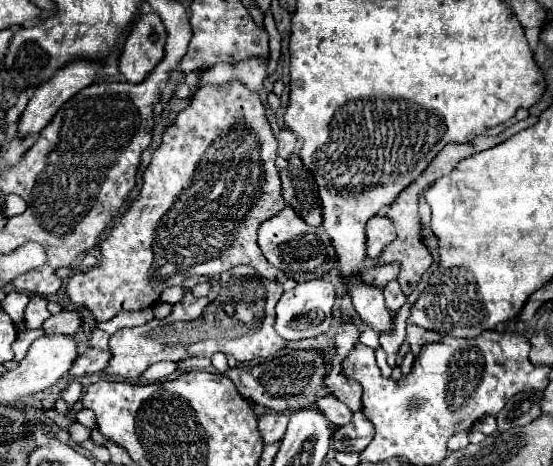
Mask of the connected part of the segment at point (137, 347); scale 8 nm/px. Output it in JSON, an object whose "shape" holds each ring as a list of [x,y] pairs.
{"shape":[[[235,267],[221,273],[221,283],[209,295],[193,297],[191,291],[173,305],[171,315],[153,319],[141,327],[119,329],[109,339],[111,359],[103,371],[109,377],[137,381],[139,375],[157,361],[183,361],[187,357],[211,357],[213,353],[231,353],[239,363],[253,357],[269,357],[287,345],[275,329],[275,303],[283,289],[277,281],[265,281],[249,267]]]}

